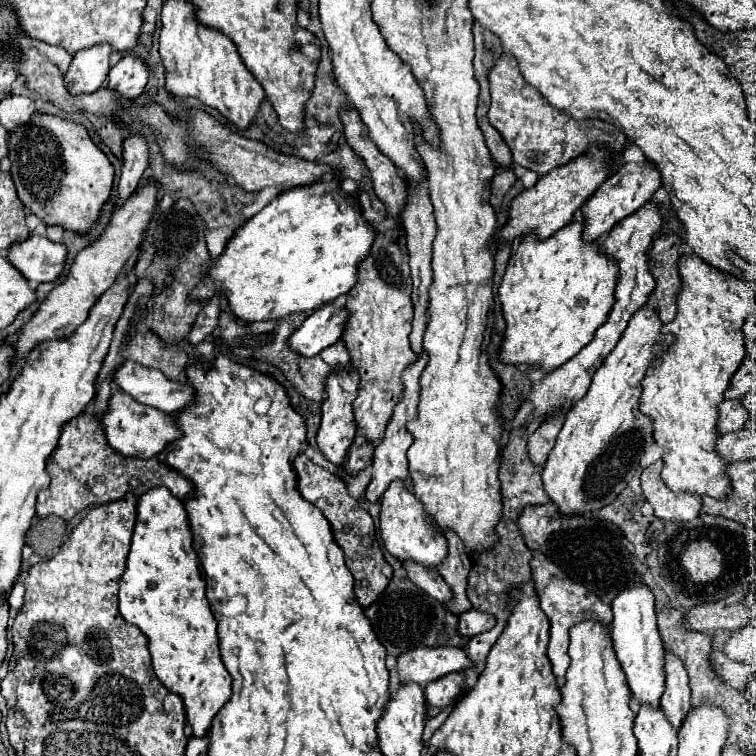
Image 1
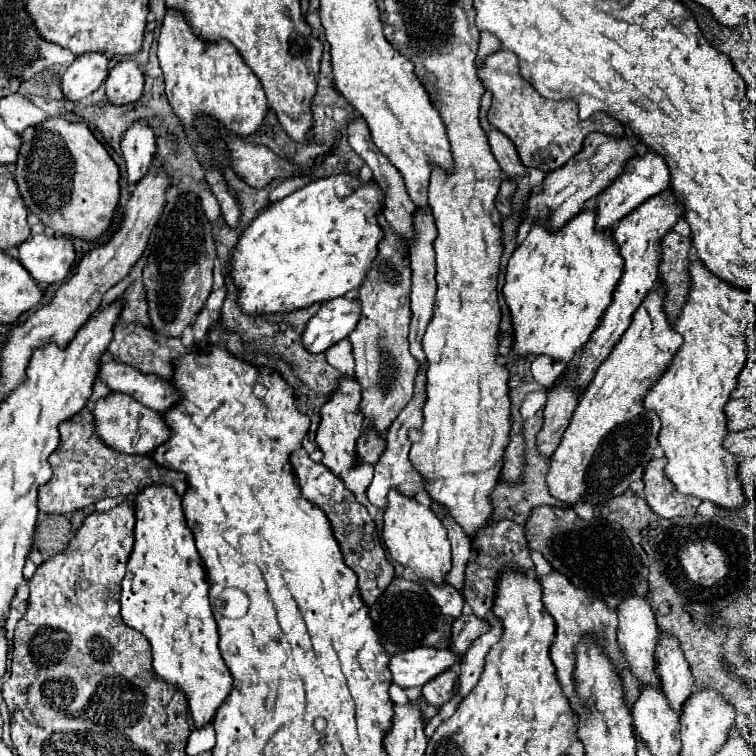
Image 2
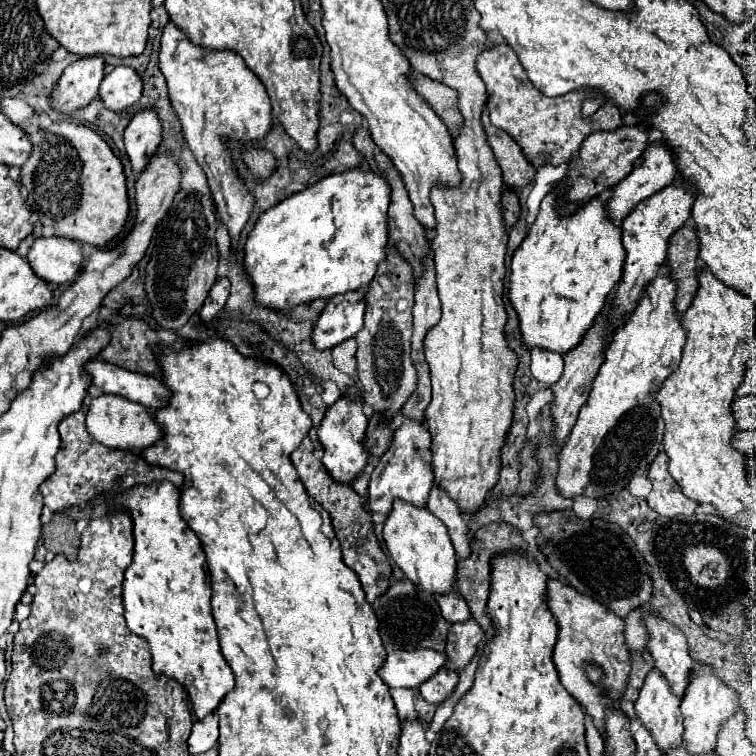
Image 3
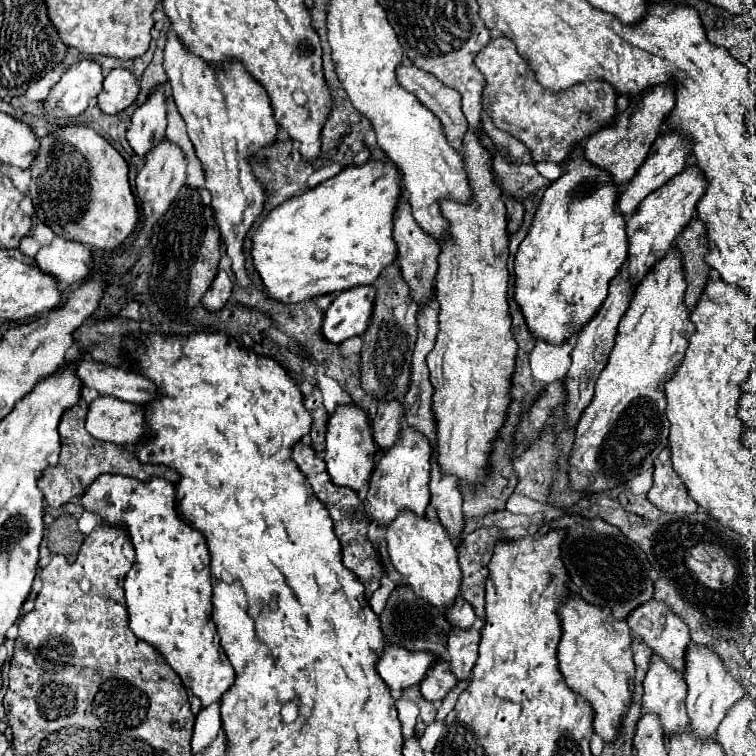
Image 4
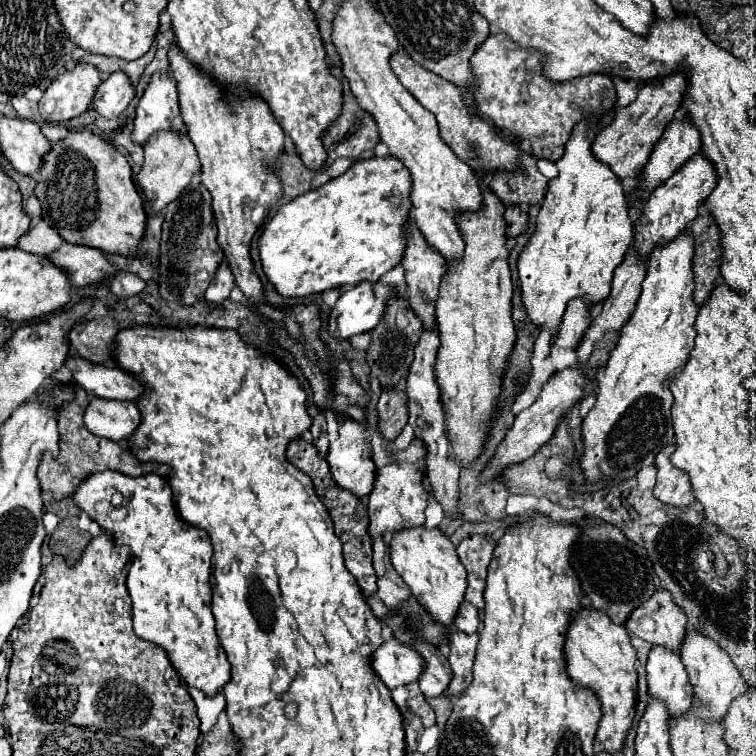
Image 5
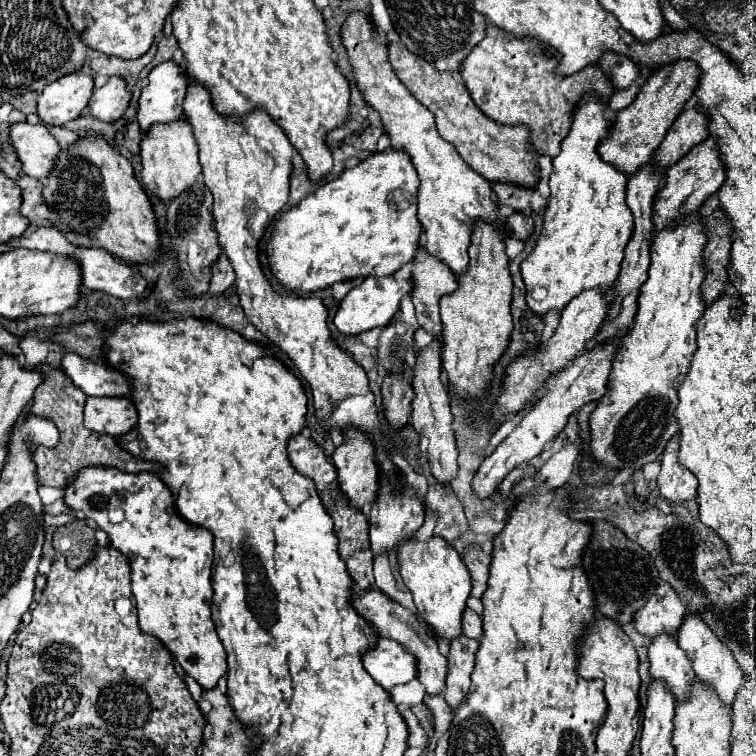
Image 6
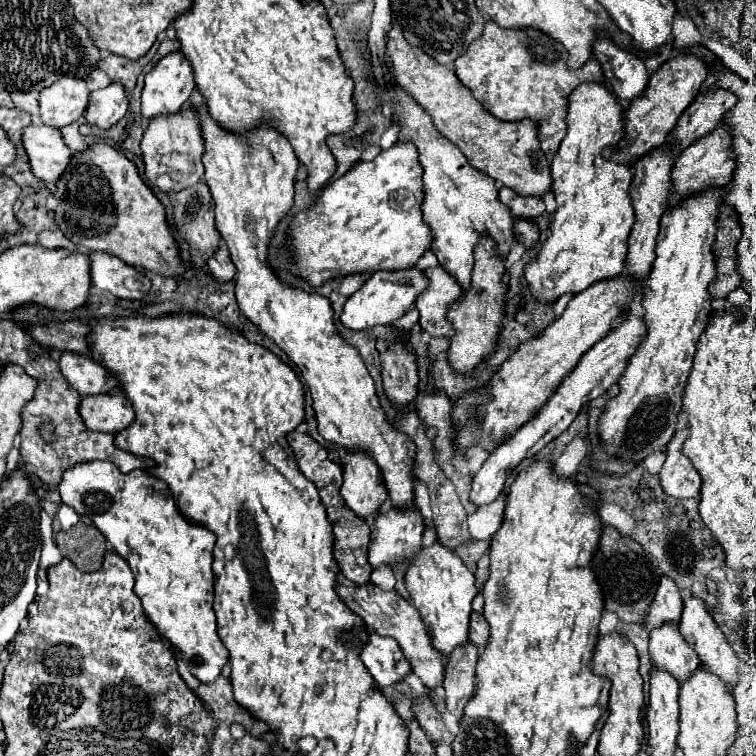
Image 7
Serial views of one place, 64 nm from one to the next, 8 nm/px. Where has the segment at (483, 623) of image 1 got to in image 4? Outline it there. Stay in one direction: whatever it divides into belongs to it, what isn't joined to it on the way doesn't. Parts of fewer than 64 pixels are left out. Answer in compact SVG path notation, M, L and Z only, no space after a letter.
M454 628L450 632L448 662L456 678L462 682L470 680L474 662L478 658L478 642L480 642L480 632L476 628L470 628L470 630Z

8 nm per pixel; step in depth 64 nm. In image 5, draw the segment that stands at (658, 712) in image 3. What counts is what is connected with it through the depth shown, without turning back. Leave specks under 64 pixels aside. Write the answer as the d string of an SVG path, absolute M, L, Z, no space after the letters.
M652 646L646 672L648 692L664 700L672 718L688 712L692 704L692 684L678 652L666 646Z

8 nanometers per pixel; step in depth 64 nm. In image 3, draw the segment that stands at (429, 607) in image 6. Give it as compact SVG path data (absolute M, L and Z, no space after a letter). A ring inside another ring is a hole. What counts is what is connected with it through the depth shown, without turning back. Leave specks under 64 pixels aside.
M396 500L394 512L384 524L384 540L394 564L406 574L420 592L432 596L450 594L456 584L456 552L444 524L426 508L416 508ZM452 592L452 596L444 596L444 600L438 600L438 604L440 604L442 616L452 624L466 622L472 618L468 604L464 602L464 598L458 592Z

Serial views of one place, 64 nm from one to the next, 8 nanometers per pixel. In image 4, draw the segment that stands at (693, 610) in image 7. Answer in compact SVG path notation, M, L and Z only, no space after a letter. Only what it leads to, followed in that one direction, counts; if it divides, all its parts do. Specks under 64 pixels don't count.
M690 644L684 656L684 678L688 684L688 716L690 716L690 724L694 728L694 734L700 738L708 738L716 732L718 724L724 720L728 708L740 700L746 690L744 686L728 672L728 668L724 666L722 658L712 652L712 648L704 646L704 644Z

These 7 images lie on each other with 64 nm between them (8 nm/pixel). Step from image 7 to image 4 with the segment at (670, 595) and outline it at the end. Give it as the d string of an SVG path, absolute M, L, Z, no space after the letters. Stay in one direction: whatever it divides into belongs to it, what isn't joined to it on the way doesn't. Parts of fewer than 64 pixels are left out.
M652 598L652 600L644 602L640 608L636 608L628 616L626 622L628 622L632 634L642 638L652 648L652 652L660 654L664 660L668 660L668 664L674 664L674 668L684 670L684 652L686 652L686 648L690 644L688 626L676 612L672 612L672 608L664 600L654 600Z

